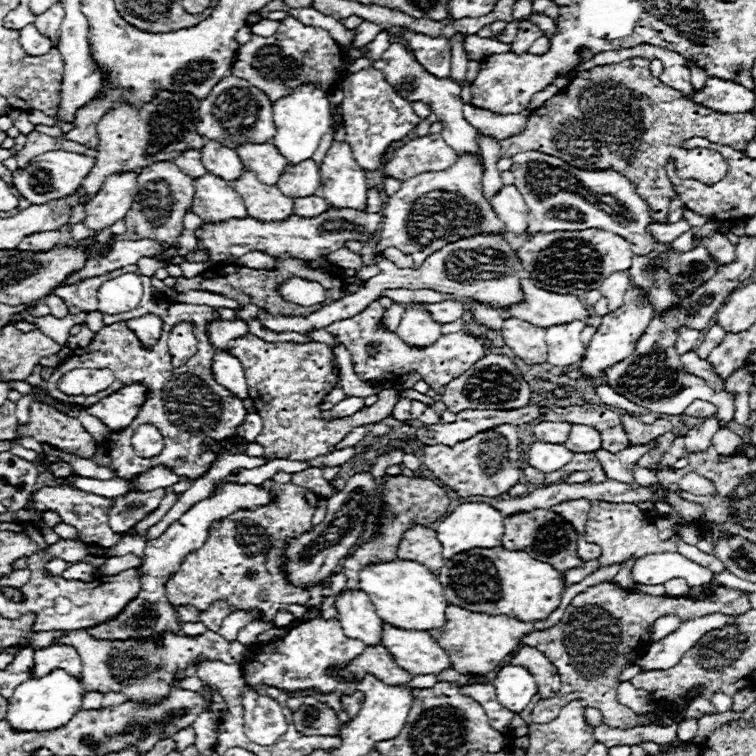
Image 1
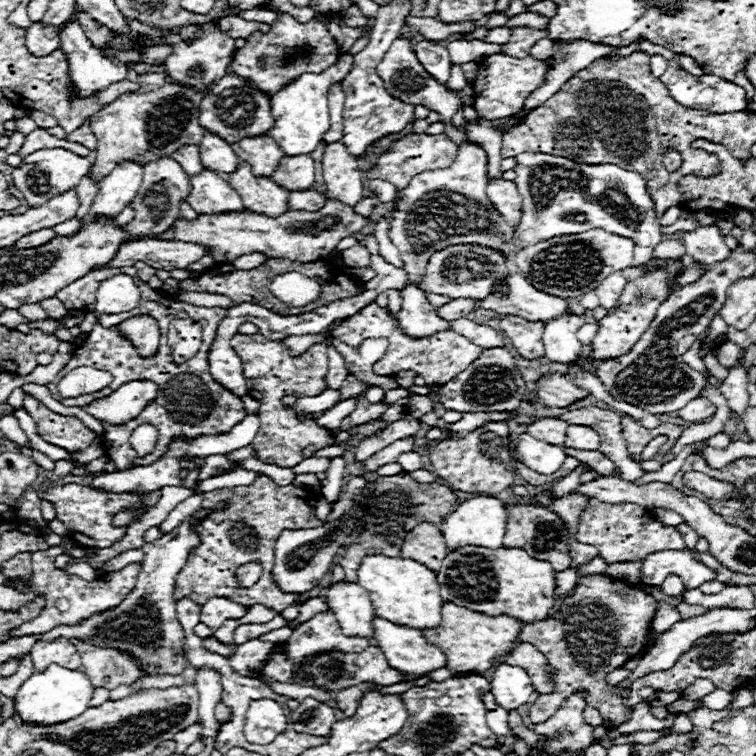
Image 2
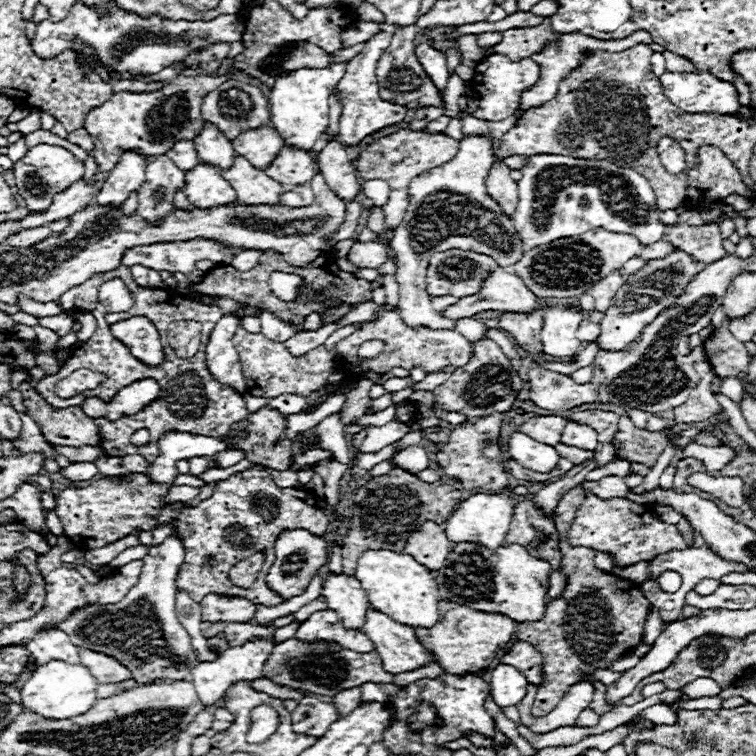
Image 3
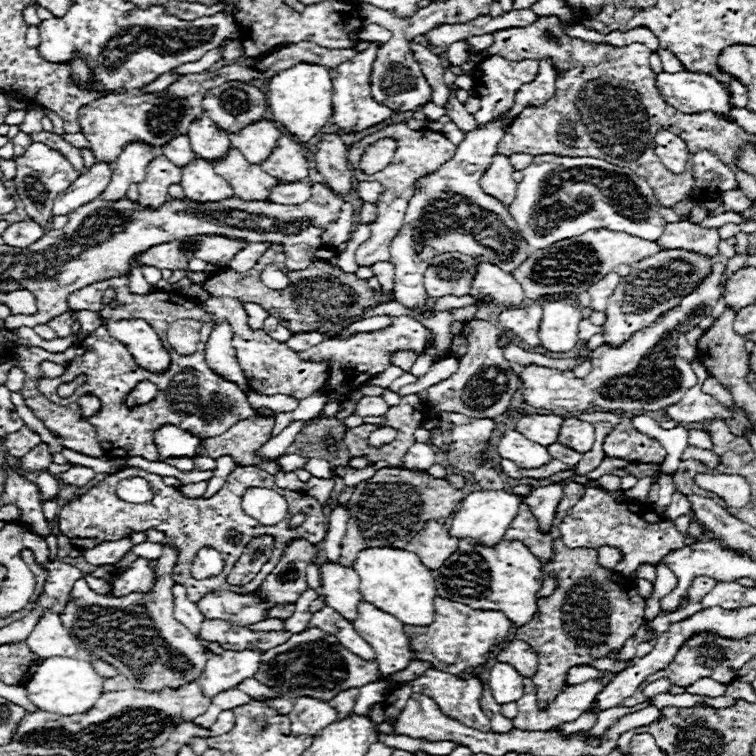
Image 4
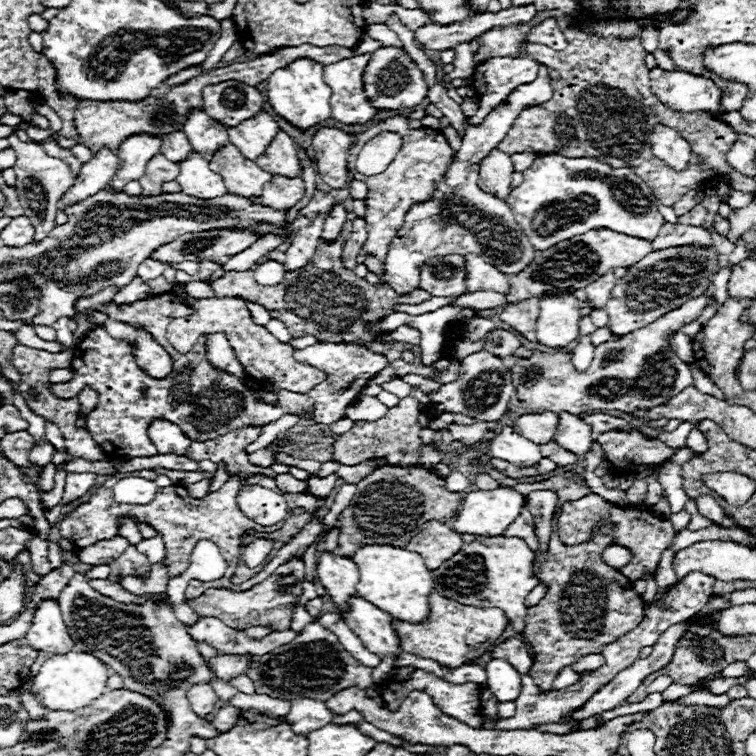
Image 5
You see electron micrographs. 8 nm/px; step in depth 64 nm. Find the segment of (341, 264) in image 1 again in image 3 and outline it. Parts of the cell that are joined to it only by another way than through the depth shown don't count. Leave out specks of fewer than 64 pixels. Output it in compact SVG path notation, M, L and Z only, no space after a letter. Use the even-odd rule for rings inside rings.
M376 238L374 242L366 242L366 244L354 244L346 258L358 268L376 268L388 260L386 248L380 242L380 238Z

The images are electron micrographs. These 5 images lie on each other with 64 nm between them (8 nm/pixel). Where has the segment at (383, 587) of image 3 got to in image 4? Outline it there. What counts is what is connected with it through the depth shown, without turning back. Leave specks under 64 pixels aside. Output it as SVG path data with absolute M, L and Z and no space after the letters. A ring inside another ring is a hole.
M366 548L358 554L354 570L360 576L360 592L366 602L378 606L378 610L392 614L402 624L410 626L430 626L434 622L434 598L436 580L432 570L422 566L414 552L398 548Z

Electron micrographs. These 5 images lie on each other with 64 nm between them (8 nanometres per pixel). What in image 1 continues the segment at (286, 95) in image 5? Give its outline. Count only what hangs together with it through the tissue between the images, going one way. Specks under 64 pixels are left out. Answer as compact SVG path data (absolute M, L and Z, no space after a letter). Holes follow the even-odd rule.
M306 84L294 90L292 94L280 98L272 106L274 106L274 124L276 124L276 134L272 142L274 146L278 146L278 152L290 164L298 164L298 162L304 162L306 158L312 158L322 136L330 132L330 108L328 108L326 92Z

